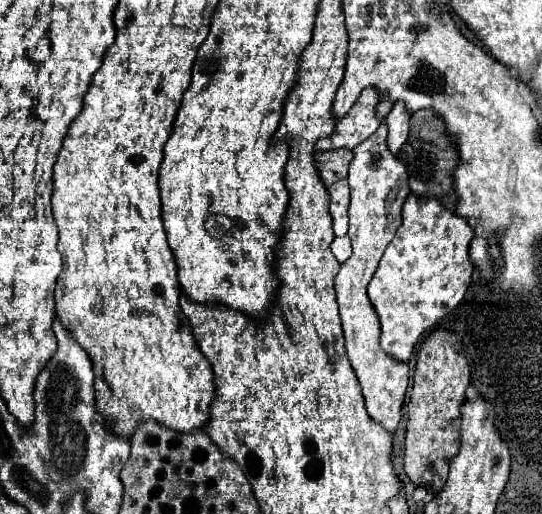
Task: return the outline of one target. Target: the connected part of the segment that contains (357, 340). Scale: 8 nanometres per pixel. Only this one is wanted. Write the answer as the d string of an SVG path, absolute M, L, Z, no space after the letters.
M383 123L369 139L353 149L353 161L349 165L349 237L353 243L353 255L341 265L335 277L335 291L339 303L339 315L343 321L345 349L351 367L361 383L365 397L365 409L373 421L383 425L389 433L395 433L401 421L401 407L409 385L409 367L395 363L389 355L383 355L379 347L379 319L367 297L367 285L379 265L385 247L395 237L401 225L401 207L407 199L409 183L403 163L387 151L387 125Z

